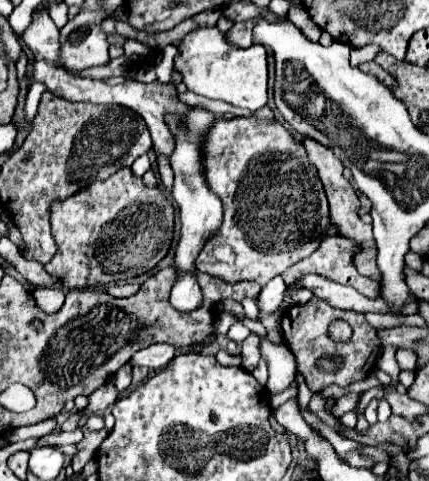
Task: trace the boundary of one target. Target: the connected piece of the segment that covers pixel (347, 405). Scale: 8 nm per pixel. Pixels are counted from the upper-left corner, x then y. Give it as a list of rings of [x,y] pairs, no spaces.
[[[349,392],[349,394],[341,396],[341,398],[337,398],[335,400],[335,406],[333,406],[335,418],[341,418],[341,414],[353,410],[353,406],[359,404],[359,396],[361,396],[361,392]]]

